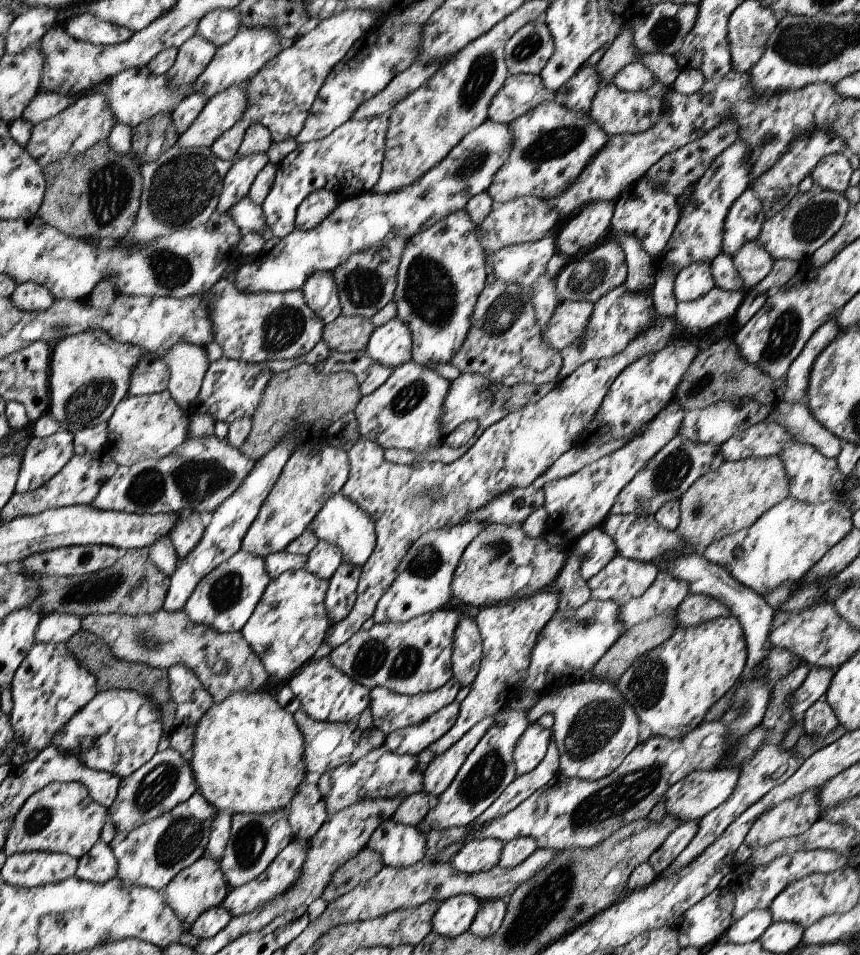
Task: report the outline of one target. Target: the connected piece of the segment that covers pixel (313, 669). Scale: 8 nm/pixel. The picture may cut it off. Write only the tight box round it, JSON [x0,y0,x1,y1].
[287,658,370,723]

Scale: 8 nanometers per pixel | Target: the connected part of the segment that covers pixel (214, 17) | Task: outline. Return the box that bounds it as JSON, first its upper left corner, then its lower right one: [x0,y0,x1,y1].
[196,9,242,48]

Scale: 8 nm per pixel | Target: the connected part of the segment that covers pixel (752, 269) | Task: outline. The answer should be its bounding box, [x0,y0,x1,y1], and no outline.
[731,240,774,291]

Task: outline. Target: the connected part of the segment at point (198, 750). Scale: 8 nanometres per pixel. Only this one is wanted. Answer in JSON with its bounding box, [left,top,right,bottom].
[192,692,305,814]

